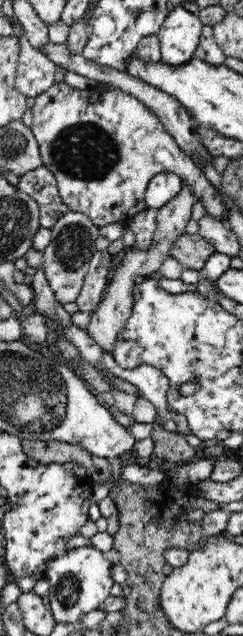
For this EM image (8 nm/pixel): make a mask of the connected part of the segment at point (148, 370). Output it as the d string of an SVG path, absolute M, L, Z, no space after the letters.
M103 350L103 362L108 371L114 376L121 376L123 380L131 382L139 388L151 403L154 404L158 412L157 424L163 424L163 416L167 416L167 412L171 410L167 405L167 391L170 387L168 378L156 366L150 364L139 364L135 368L121 368L113 356Z

